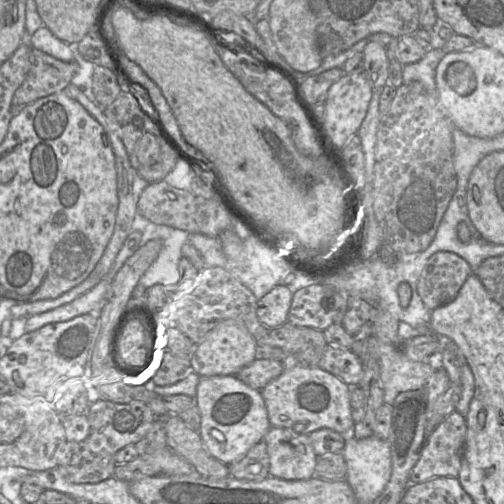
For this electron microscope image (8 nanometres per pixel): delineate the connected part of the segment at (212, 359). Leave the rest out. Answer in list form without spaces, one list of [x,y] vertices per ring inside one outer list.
[[[223,320],[210,329],[197,344],[193,344],[191,368],[199,376],[236,375],[256,359],[256,348],[253,337],[240,322]]]

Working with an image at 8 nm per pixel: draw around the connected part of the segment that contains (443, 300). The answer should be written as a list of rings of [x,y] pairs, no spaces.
[[[438,251],[426,261],[417,292],[430,310],[453,301],[467,277],[472,274],[467,261],[453,252]]]

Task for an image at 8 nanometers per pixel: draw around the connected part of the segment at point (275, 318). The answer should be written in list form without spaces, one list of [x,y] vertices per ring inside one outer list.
[[[279,283],[256,301],[258,320],[268,327],[278,327],[287,322],[292,293],[289,287]]]

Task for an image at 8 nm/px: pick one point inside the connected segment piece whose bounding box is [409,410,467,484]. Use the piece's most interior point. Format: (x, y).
(441, 456)

